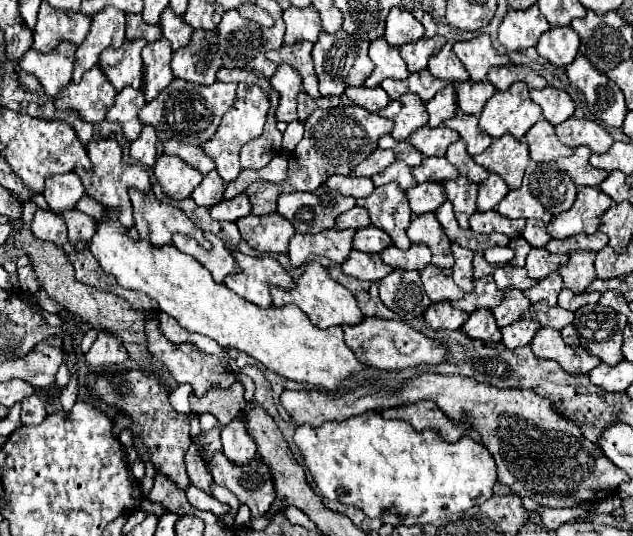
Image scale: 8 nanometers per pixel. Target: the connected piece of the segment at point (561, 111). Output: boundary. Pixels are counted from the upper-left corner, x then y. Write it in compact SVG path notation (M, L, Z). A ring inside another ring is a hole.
M544 87L540 91L530 91L530 97L542 107L542 115L552 125L558 125L574 115L574 101L568 97L566 91Z

